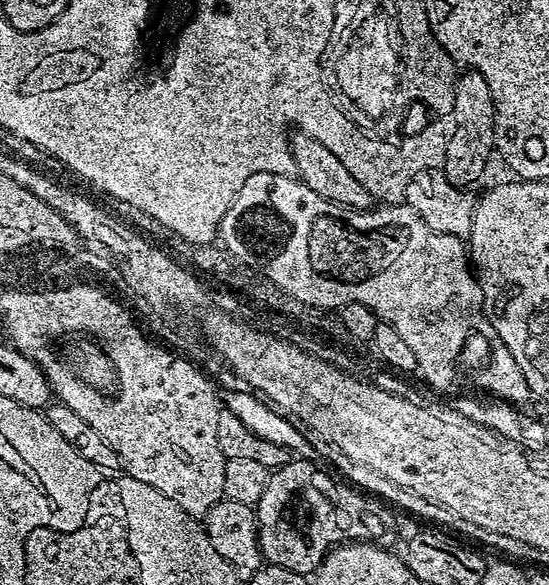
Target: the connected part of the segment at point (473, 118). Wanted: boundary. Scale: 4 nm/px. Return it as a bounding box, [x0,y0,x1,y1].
[442,71,496,187]

